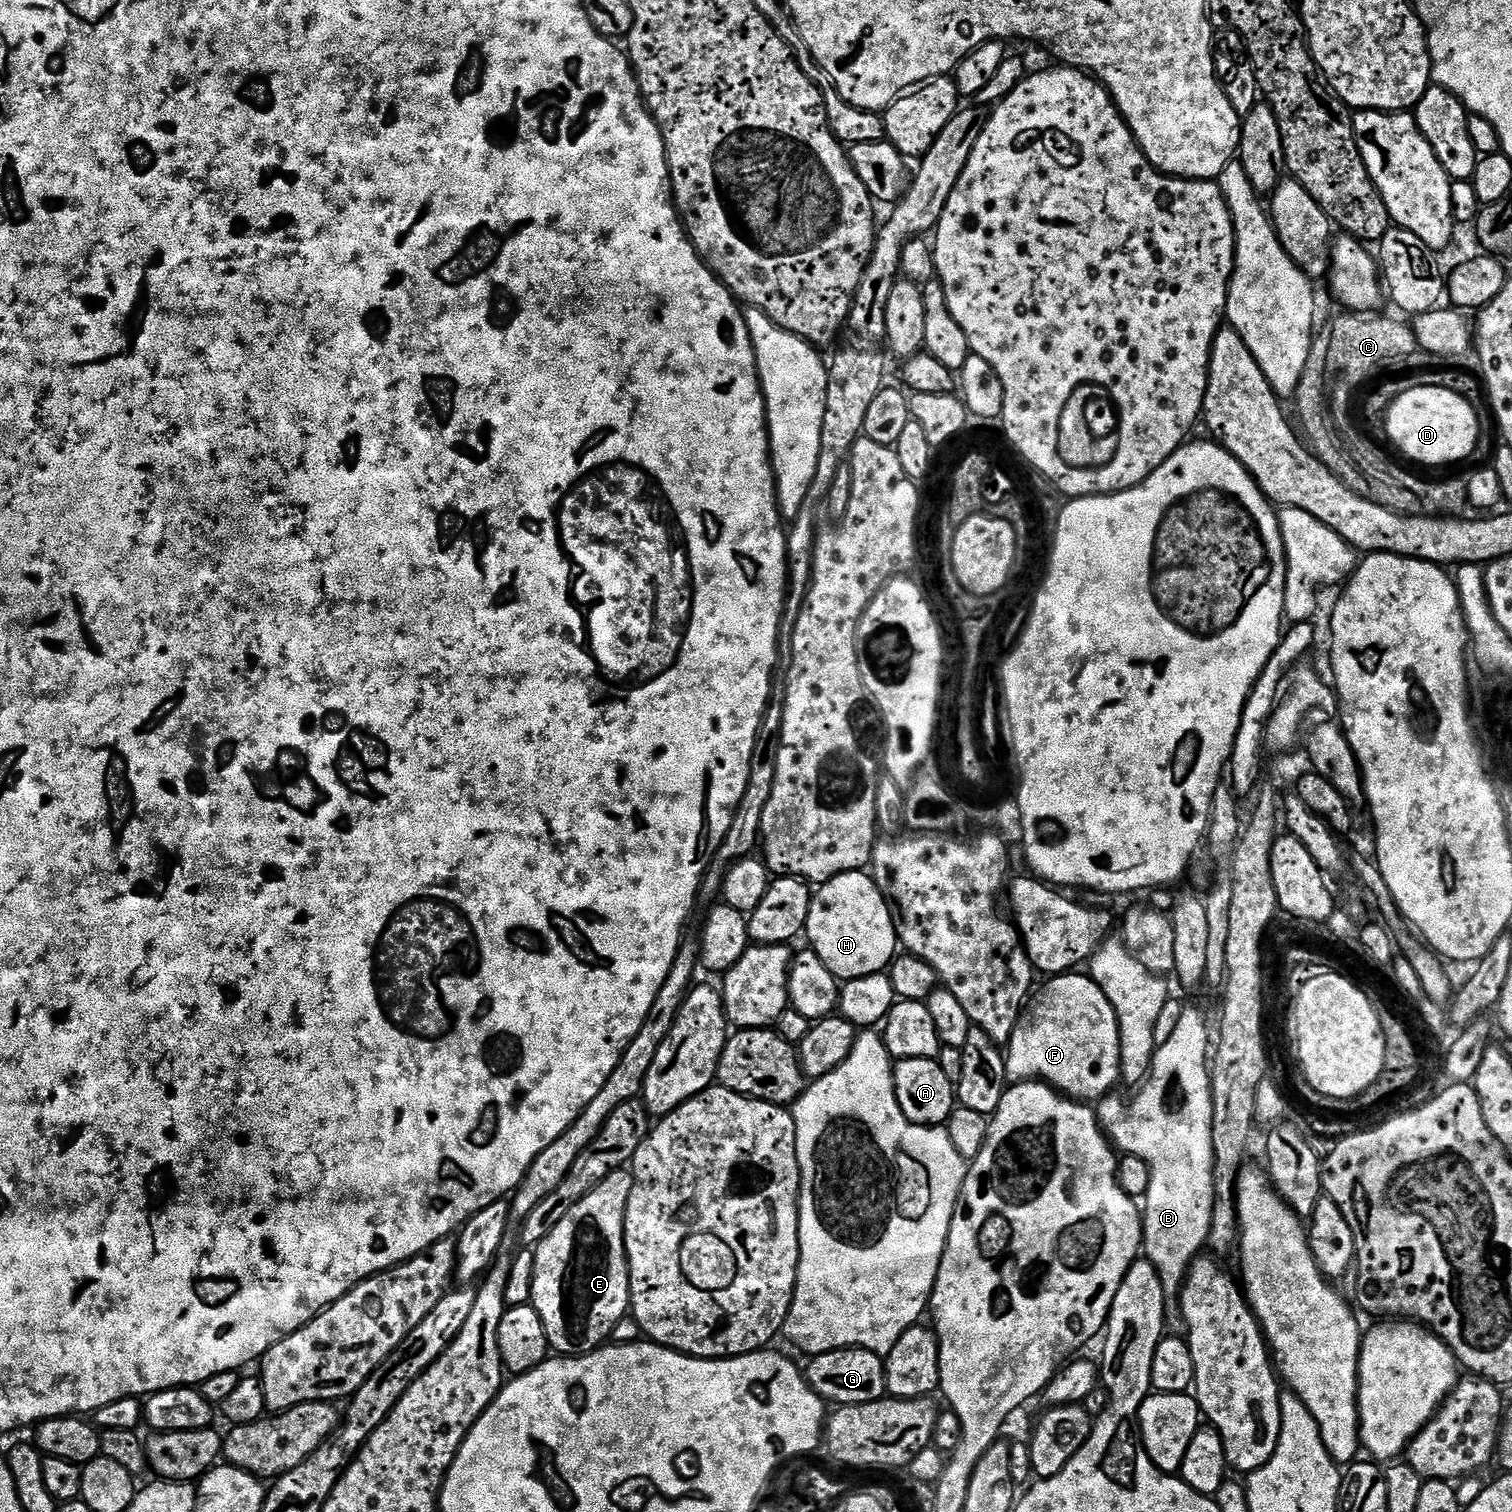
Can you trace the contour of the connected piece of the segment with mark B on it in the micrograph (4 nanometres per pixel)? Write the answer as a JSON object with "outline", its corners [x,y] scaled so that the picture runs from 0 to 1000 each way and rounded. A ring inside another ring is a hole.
{"outline":[[[786,667],[778,675],[772,688],[762,696],[762,708],[759,714],[751,723],[747,730],[743,730],[738,724],[733,724],[727,731],[726,740],[733,755],[741,763],[755,766],[761,774],[759,790],[755,796],[757,821],[755,828],[763,836],[772,858],[780,858],[786,840],[797,827],[800,811],[803,806],[804,780],[803,779],[803,755],[802,755],[802,712],[800,711],[800,690],[799,693],[799,675],[791,667]]]}

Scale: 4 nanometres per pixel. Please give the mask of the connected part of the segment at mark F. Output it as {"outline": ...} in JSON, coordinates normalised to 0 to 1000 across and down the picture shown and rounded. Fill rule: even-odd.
{"outline":[[[710,642],[703,646],[695,646],[692,649],[693,651],[688,656],[687,654],[675,670],[669,686],[666,689],[664,699],[667,718],[690,716],[712,729],[728,729],[737,720],[735,720],[737,717],[741,716],[741,682],[737,665],[734,665],[734,660],[729,657],[722,645],[714,644]]]}

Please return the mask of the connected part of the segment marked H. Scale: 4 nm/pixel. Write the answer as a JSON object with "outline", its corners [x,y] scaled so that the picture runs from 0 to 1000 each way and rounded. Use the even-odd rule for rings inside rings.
{"outline":[[[571,575],[554,578],[539,588],[534,619],[536,629],[556,649],[585,643],[594,630],[590,601],[579,581]]]}

